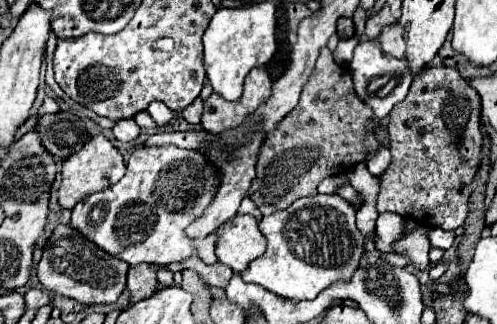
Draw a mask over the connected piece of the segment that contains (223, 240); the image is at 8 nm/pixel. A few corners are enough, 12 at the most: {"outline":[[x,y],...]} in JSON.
{"outline":[[236,215],[218,229],[216,257],[240,273],[260,257],[258,221]]}

